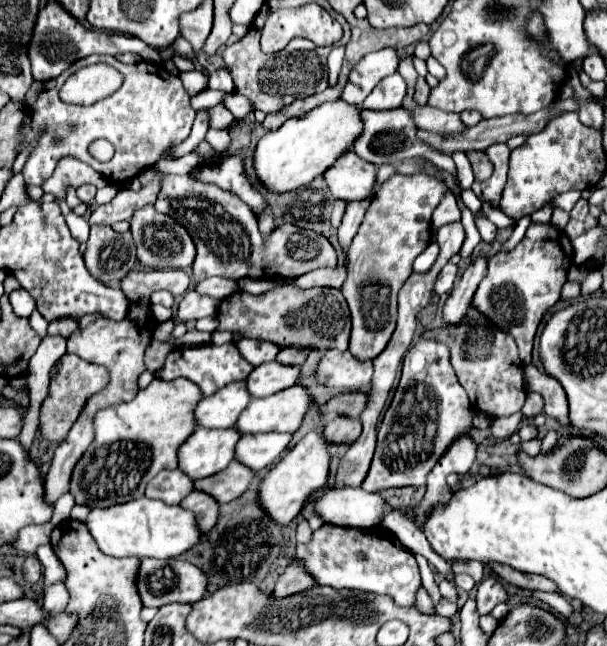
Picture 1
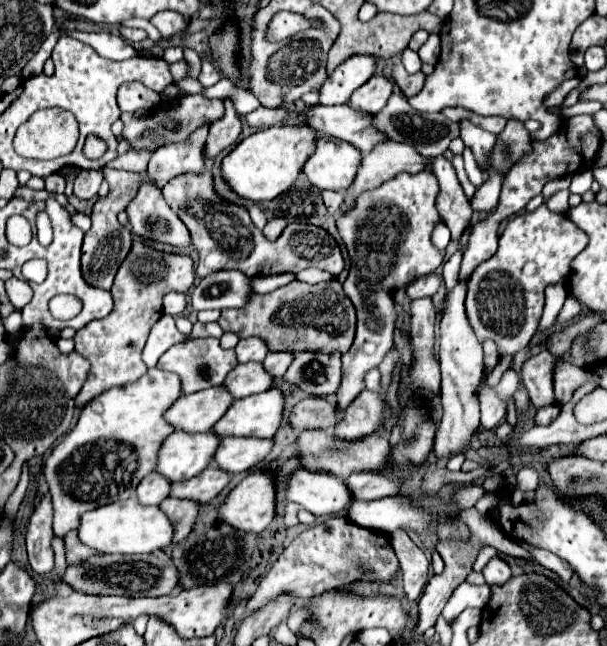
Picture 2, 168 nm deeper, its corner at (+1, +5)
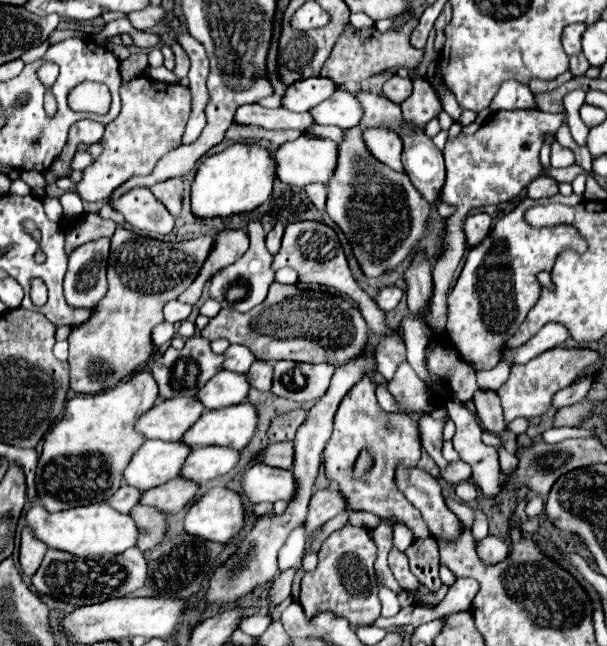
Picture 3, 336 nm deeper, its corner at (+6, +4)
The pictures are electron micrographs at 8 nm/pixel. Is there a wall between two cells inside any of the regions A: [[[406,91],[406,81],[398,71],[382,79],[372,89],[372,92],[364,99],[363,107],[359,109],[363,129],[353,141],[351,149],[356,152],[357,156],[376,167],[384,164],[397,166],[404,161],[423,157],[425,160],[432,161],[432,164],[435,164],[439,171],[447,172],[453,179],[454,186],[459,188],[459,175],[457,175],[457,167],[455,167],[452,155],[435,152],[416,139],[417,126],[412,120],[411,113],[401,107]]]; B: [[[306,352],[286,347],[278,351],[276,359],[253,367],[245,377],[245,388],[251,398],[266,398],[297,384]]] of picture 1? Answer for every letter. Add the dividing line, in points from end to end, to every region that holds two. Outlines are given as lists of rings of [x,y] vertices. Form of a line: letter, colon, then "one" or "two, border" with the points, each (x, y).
A: two, border (362, 107), (372, 110), (400, 107)
B: two, border (274, 360), (286, 366), (300, 367)

